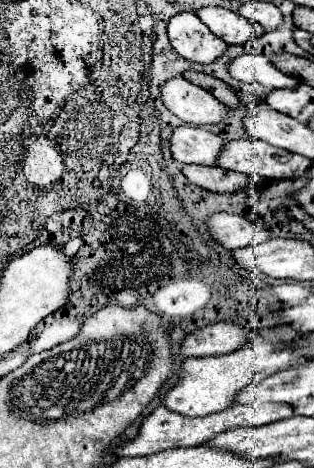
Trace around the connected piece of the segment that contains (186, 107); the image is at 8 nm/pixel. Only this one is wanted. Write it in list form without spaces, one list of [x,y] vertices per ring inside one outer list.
[[[183,77],[169,79],[161,85],[163,105],[179,117],[183,123],[191,125],[211,125],[221,123],[227,117],[227,107],[221,105],[213,95]]]

